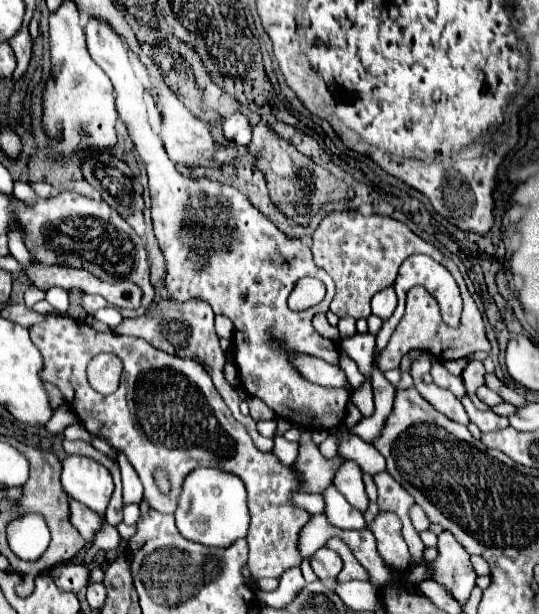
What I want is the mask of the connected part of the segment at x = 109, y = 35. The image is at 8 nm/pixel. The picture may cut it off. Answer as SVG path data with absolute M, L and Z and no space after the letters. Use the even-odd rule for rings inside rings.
M86 18L86 40L88 40L88 52L92 60L106 72L106 76L114 84L116 94L116 108L122 118L122 122L130 130L130 138L136 146L136 154L148 164L148 186L150 186L150 200L152 200L152 222L154 222L154 234L160 242L162 254L166 258L166 288L170 296L178 302L186 302L192 298L204 300L212 306L214 314L224 314L234 322L234 360L240 372L242 388L250 396L258 396L264 400L278 416L290 420L294 426L304 430L332 430L342 424L344 408L348 402L348 388L328 388L318 386L306 380L290 362L290 356L284 356L286 352L296 354L308 354L324 359L326 362L338 365L340 350L332 340L322 338L314 326L312 316L329 311L330 303L334 298L334 282L332 278L314 264L310 248L302 240L290 240L286 234L282 234L274 224L268 222L254 206L250 206L248 198L240 194L238 190L230 186L222 186L218 182L206 180L206 178L188 178L178 172L178 168L169 159L164 144L158 134L152 132L148 124L146 114L146 100L144 100L144 74L142 68L136 62L130 62L128 46L120 36L116 36L114 28L96 18ZM314 276L326 284L326 296L320 304L312 306L302 312L292 312L286 304L286 298L290 290L294 288L298 278Z

